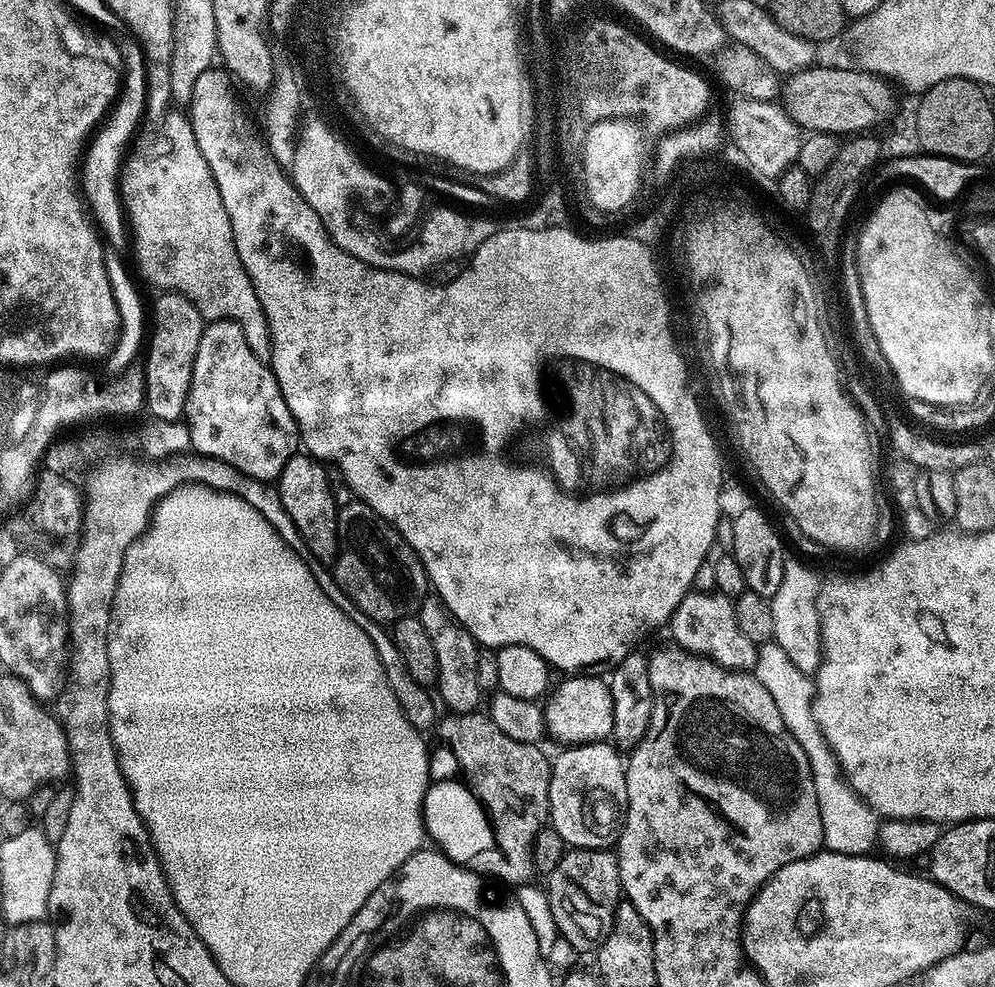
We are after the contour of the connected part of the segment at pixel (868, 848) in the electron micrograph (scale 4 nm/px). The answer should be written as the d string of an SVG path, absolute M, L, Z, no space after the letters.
M774 642L757 647L754 675L758 678L758 682L762 682L762 686L766 686L770 698L774 698L774 706L778 706L778 714L782 714L782 722L786 722L786 730L794 734L798 746L802 746L810 762L814 794L818 794L818 810L822 814L823 847L830 852L851 856L871 853L877 843L877 832L881 821L875 810L868 807L845 782L832 753L828 751L824 736L812 714L813 677L798 666L794 666L786 650L782 650L782 646Z

